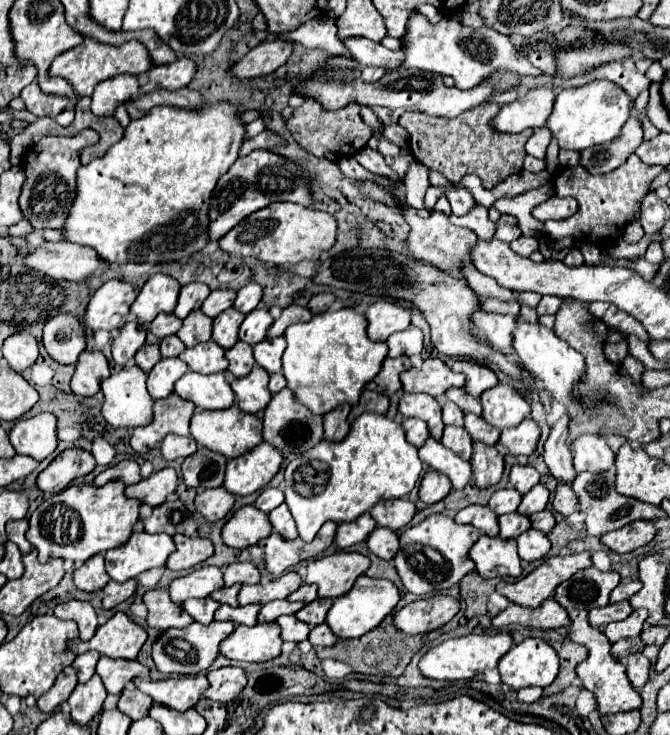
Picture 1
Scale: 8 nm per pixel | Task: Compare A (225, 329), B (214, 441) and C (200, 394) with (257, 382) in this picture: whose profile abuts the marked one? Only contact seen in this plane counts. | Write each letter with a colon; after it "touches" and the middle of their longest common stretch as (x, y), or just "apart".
A: apart
B: touches (243, 411)
C: touches (233, 392)

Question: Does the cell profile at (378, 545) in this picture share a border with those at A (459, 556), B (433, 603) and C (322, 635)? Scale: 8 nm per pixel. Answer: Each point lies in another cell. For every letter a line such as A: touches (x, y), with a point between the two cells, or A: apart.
A: touches (398, 549)
B: apart
C: apart

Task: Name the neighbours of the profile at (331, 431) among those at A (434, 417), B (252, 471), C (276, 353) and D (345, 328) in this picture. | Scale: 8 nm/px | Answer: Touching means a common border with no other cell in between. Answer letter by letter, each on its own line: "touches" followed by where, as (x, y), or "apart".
A: apart
B: apart
C: apart
D: touches (338, 406)

